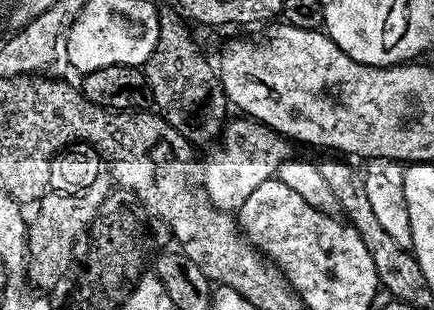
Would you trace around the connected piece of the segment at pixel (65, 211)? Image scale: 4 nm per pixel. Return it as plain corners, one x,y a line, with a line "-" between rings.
100,175
91,187
81,193
61,194
46,192
40,201
36,202
37,209
27,221
27,251
29,259
25,262
24,274
28,284
37,291
53,289
69,273
69,268
75,265
72,248
75,241
86,236
89,224
95,219
103,199
111,192
111,181
108,176

